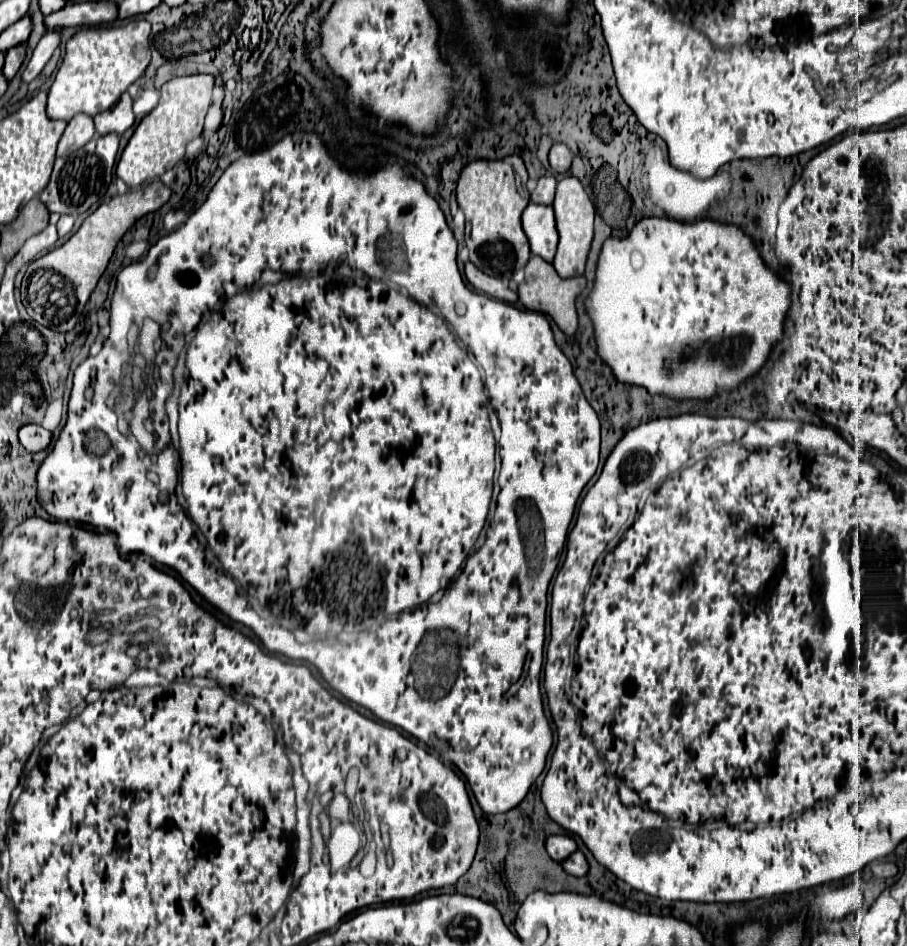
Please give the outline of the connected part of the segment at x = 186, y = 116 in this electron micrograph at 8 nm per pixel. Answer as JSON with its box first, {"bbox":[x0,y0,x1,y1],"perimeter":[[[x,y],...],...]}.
{"bbox":[117,74,215,186],"perimeter":[[[211,74],[171,78],[169,82],[163,84],[159,104],[139,122],[117,162],[117,176],[127,186],[139,186],[143,180],[165,174],[185,156],[187,142],[203,132],[203,118],[211,104],[213,84],[215,78]]]}

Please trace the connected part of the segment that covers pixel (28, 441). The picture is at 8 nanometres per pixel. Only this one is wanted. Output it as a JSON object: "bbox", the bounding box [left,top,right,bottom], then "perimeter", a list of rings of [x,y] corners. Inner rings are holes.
{"bbox":[19,424,51,452],"perimeter":[[[25,424],[19,430],[19,442],[25,446],[25,450],[29,452],[39,452],[45,450],[49,446],[51,440],[51,432],[47,432],[43,426],[37,424]]]}

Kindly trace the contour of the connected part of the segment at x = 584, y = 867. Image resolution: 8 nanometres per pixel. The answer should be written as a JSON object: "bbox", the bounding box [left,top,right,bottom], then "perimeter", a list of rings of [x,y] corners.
{"bbox":[563,852,589,876],"perimeter":[[[573,852],[565,862],[563,862],[563,868],[567,874],[573,874],[573,876],[585,876],[587,870],[589,870],[589,864],[583,856],[583,852]]]}

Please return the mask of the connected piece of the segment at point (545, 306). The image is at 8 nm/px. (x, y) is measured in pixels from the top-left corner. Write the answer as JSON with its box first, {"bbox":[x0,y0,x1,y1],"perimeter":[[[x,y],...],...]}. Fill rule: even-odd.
{"bbox":[519,256,585,334],"perimeter":[[[531,256],[531,260],[525,266],[525,282],[519,286],[519,300],[527,310],[535,310],[541,314],[547,314],[555,320],[555,324],[565,332],[565,334],[575,334],[577,330],[577,312],[575,312],[575,298],[577,294],[585,288],[585,278],[575,276],[575,278],[561,278],[555,268],[545,262],[539,256]]]}

